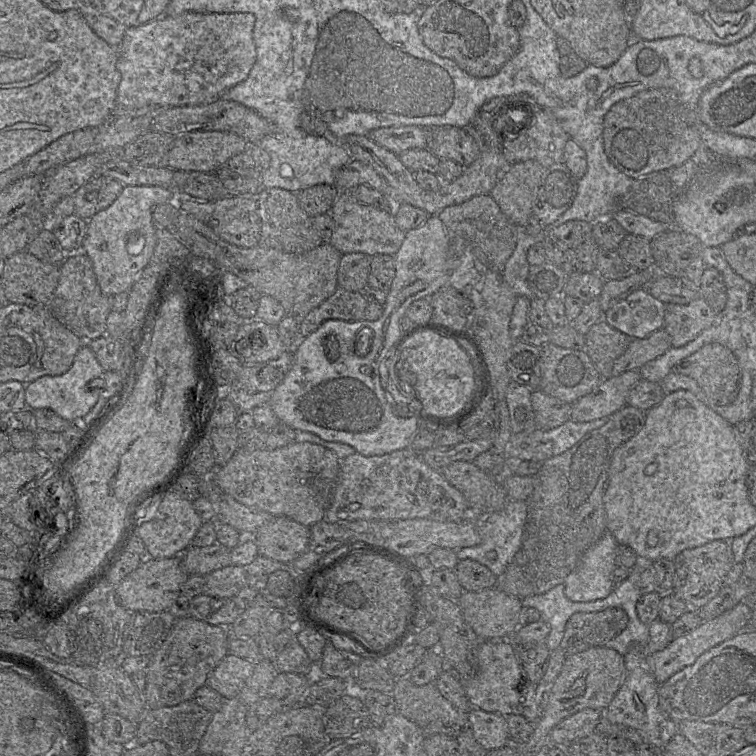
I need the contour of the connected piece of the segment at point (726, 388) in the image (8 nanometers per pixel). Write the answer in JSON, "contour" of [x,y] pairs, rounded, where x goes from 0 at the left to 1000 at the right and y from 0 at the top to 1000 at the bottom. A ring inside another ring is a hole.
{"contour":[[[938,454],[894,481],[889,492],[918,501],[935,526],[947,537],[964,537],[974,528],[980,512],[980,488],[974,471],[951,454]]]}

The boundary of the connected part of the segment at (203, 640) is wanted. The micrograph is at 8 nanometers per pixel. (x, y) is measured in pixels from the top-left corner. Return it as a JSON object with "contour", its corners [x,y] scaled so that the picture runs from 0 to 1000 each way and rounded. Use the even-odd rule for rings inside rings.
{"contour":[[[251,815],[234,819],[212,858],[200,868],[200,876],[193,885],[193,909],[189,915],[189,925],[194,938],[231,934],[253,926],[258,914],[272,906],[276,890],[302,865],[302,848],[302,832],[295,828],[278,827]]]}

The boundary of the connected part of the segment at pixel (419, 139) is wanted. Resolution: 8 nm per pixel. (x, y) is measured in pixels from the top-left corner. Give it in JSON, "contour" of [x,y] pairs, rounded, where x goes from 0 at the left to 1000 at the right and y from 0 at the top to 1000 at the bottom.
{"contour":[[[553,167],[512,168],[492,172],[487,180],[525,205],[548,196],[565,196],[567,171]]]}

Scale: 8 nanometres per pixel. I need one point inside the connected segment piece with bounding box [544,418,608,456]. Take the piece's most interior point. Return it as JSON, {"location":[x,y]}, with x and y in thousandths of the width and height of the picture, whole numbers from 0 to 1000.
{"location":[746,578]}

